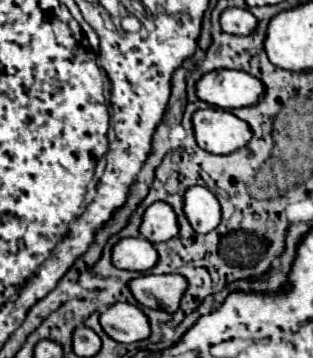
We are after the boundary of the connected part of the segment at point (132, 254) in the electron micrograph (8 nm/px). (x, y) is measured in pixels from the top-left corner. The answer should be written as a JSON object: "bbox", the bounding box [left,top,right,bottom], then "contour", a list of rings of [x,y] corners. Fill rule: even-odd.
{"bbox":[112,237,158,271],"contour":[[[142,237],[120,239],[112,247],[112,265],[128,271],[148,271],[158,261],[154,245]]]}

